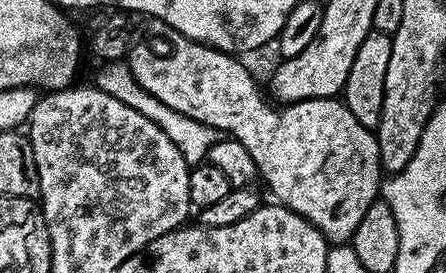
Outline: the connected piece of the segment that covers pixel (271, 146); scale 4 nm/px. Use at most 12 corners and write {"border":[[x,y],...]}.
{"border":[[142,24],[131,75],[243,144],[346,244],[383,181],[344,100],[268,105],[234,54]]}

